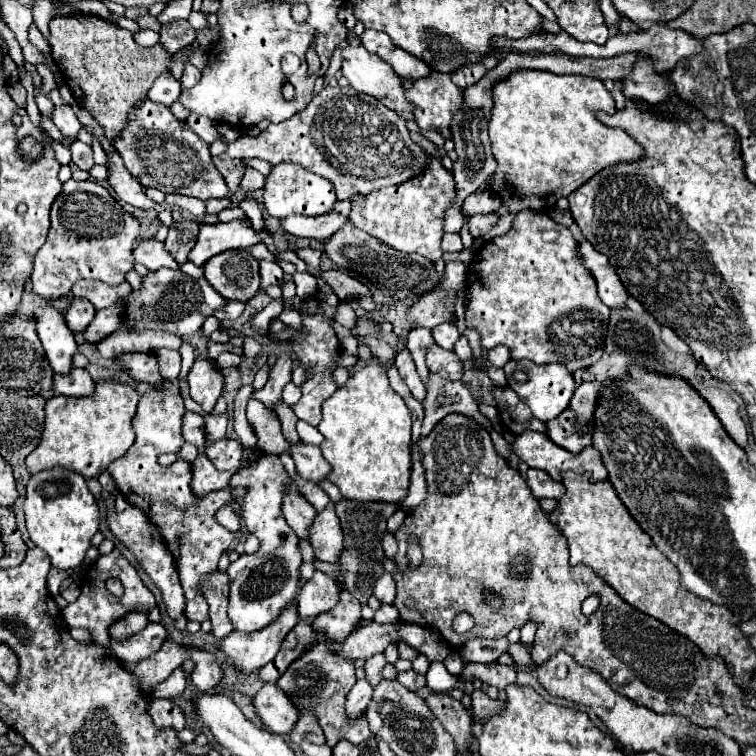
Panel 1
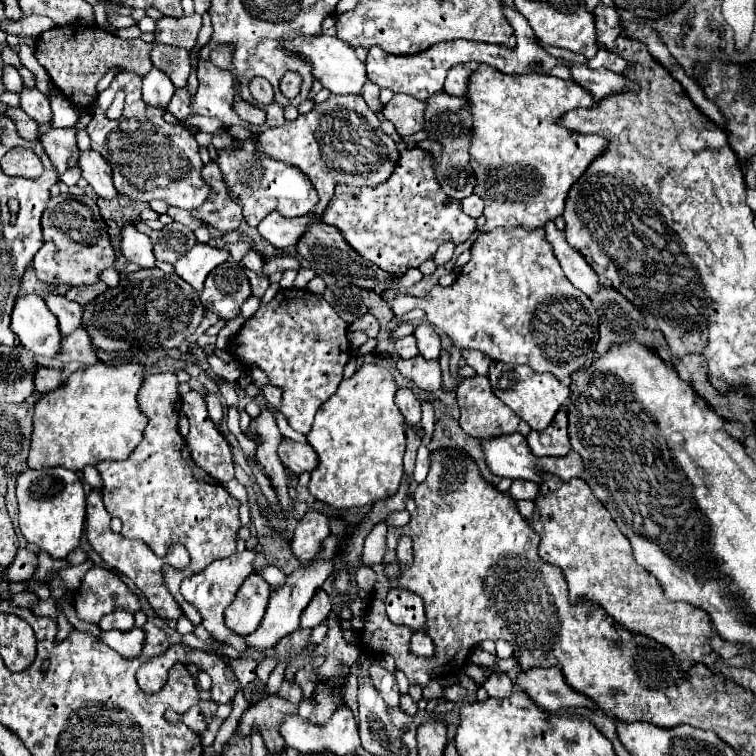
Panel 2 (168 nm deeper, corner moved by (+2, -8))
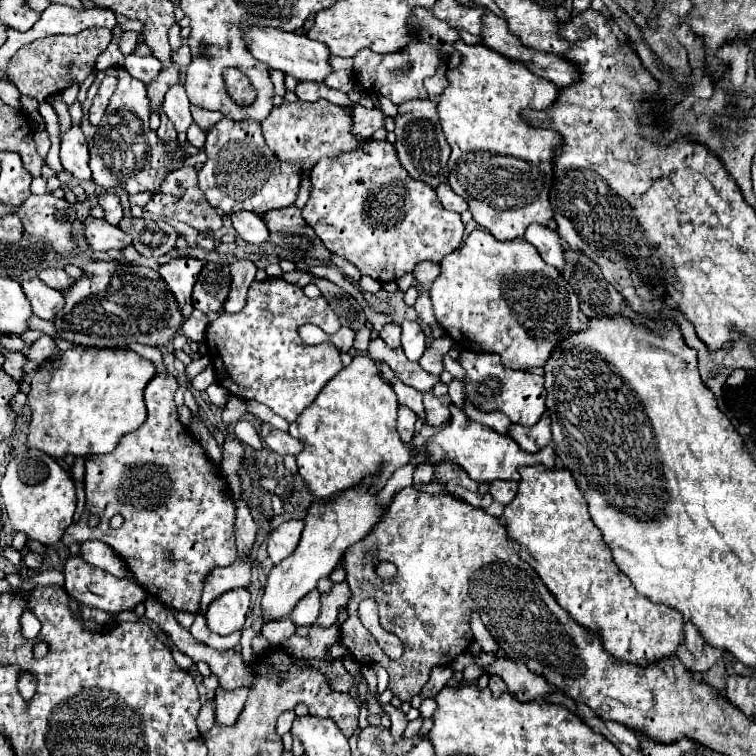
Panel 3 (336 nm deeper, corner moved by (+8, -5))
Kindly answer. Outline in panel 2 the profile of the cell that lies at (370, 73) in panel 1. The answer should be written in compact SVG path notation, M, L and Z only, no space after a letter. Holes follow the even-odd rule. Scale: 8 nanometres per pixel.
M315 36L315 38L297 38L293 42L285 44L287 50L299 52L305 60L313 64L313 76L323 82L323 88L327 88L333 94L361 94L363 84L367 82L365 64L355 56L353 48L347 42L341 42L333 36Z

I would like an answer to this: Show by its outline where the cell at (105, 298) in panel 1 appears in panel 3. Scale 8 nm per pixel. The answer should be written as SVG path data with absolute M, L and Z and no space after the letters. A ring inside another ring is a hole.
M45 269L37 275L45 285L53 287L53 289L63 289L67 285L73 283L73 279L63 271L63 269Z

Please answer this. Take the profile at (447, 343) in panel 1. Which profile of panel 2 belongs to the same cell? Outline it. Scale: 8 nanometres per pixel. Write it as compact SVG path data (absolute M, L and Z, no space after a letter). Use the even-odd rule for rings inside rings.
M421 324L415 328L415 338L417 338L417 346L419 346L419 352L427 358L427 360L435 360L439 358L439 352L441 352L441 338L437 336L435 328L429 326L429 324Z

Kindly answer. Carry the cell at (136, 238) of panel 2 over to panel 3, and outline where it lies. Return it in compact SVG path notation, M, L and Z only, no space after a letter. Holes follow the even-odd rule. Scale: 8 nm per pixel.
M87 217L83 221L85 225L85 241L93 251L109 251L109 249L123 249L131 245L131 235L123 233L115 225L107 223L105 219L95 219Z

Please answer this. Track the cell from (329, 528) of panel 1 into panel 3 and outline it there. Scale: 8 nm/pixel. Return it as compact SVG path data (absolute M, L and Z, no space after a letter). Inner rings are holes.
M291 519L291 521L285 521L281 523L277 529L273 529L269 533L269 539L267 539L267 553L269 553L269 559L273 563L279 563L283 561L285 557L289 557L297 543L299 543L299 537L301 537L301 531L303 531L303 521L301 519Z

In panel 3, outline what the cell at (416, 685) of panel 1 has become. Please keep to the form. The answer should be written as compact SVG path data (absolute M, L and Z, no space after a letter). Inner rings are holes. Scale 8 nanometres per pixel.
M383 705L383 709L385 709L385 711L389 713L389 717L391 717L391 735L393 735L395 739L401 739L403 731L405 731L405 727L407 727L407 719L405 719L403 711L401 711L401 709L395 709L395 707L391 707L391 705Z

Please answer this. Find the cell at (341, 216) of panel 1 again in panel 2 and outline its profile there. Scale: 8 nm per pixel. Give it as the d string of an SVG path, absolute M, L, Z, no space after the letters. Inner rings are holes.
M273 212L261 220L257 230L275 248L289 248L297 246L297 238L301 238L301 234L305 234L305 230L309 230L315 220L321 220L321 216L309 214L309 218L283 218L281 214Z

